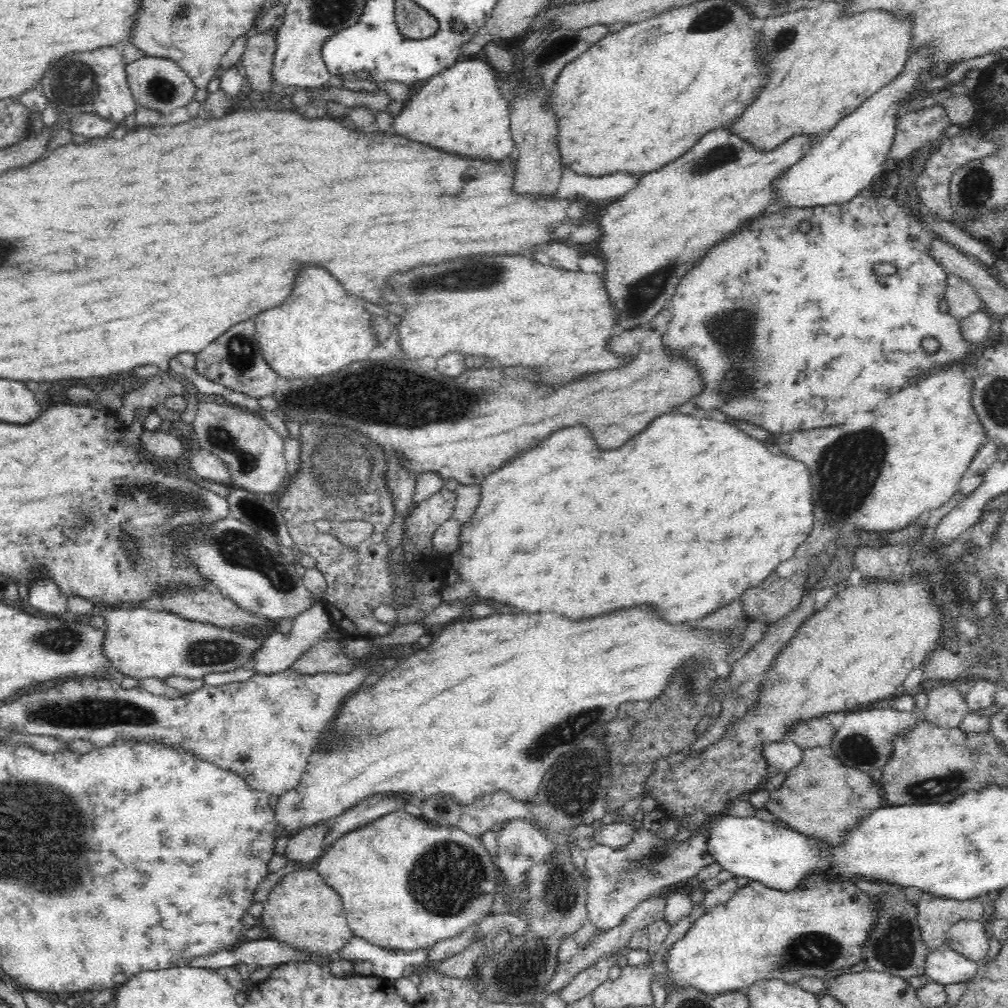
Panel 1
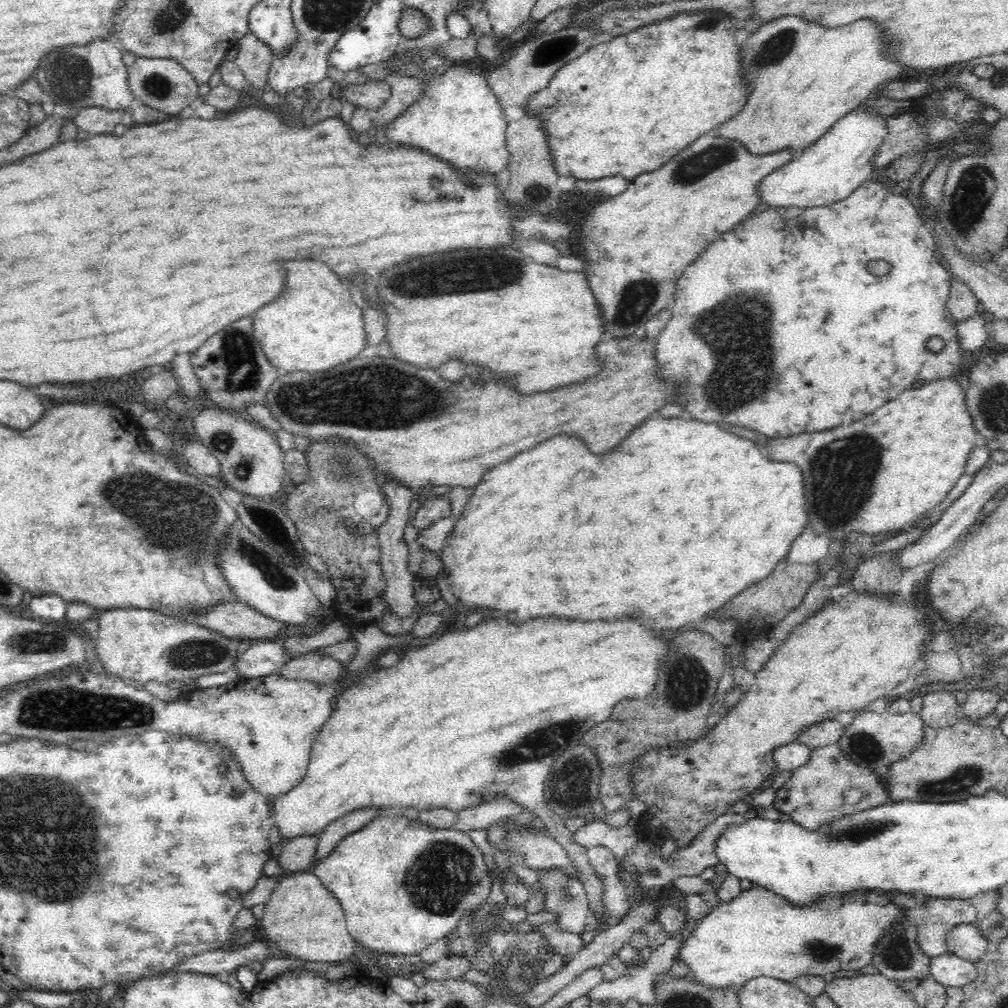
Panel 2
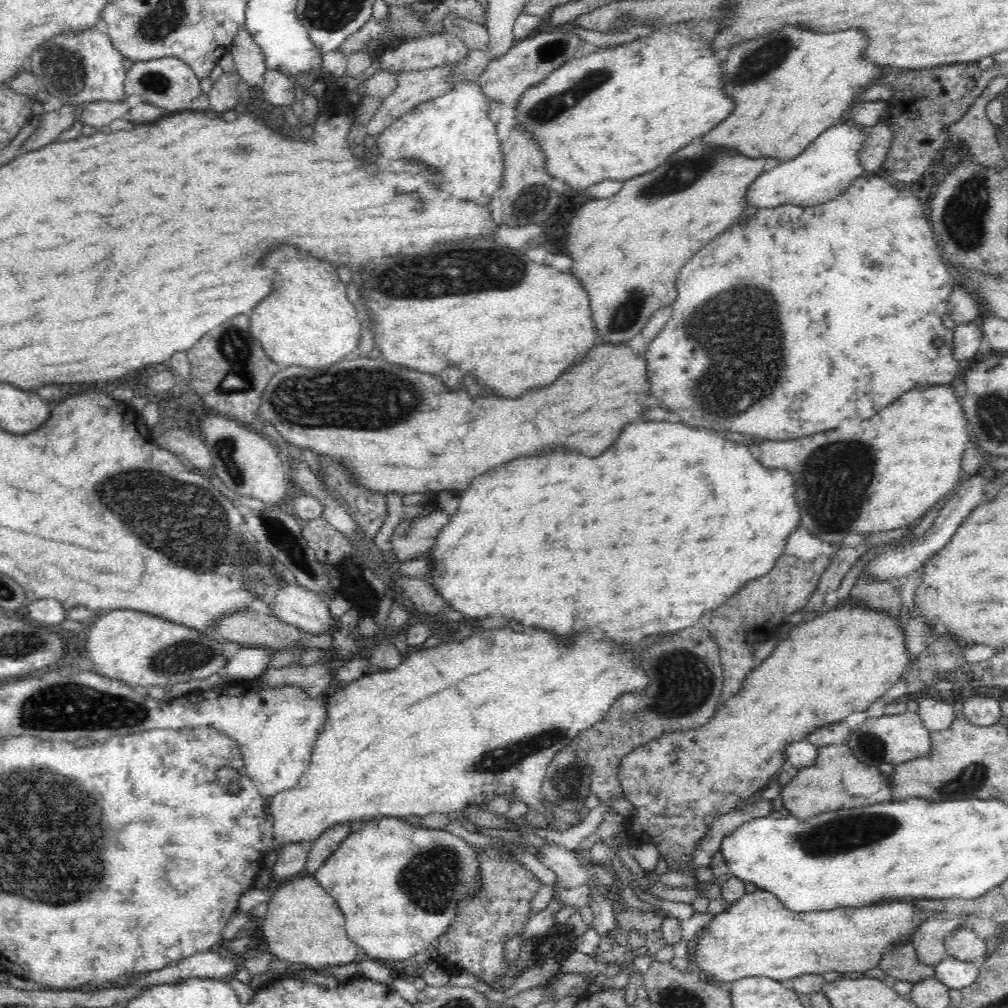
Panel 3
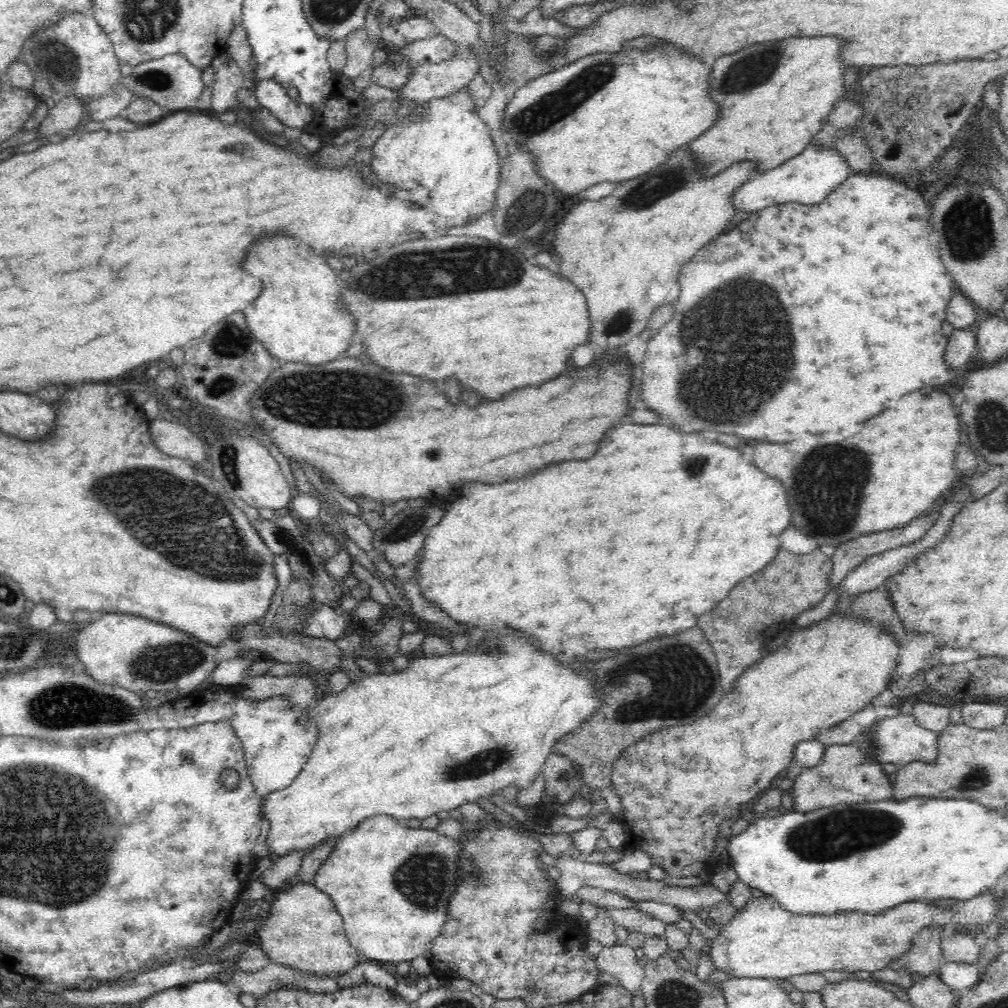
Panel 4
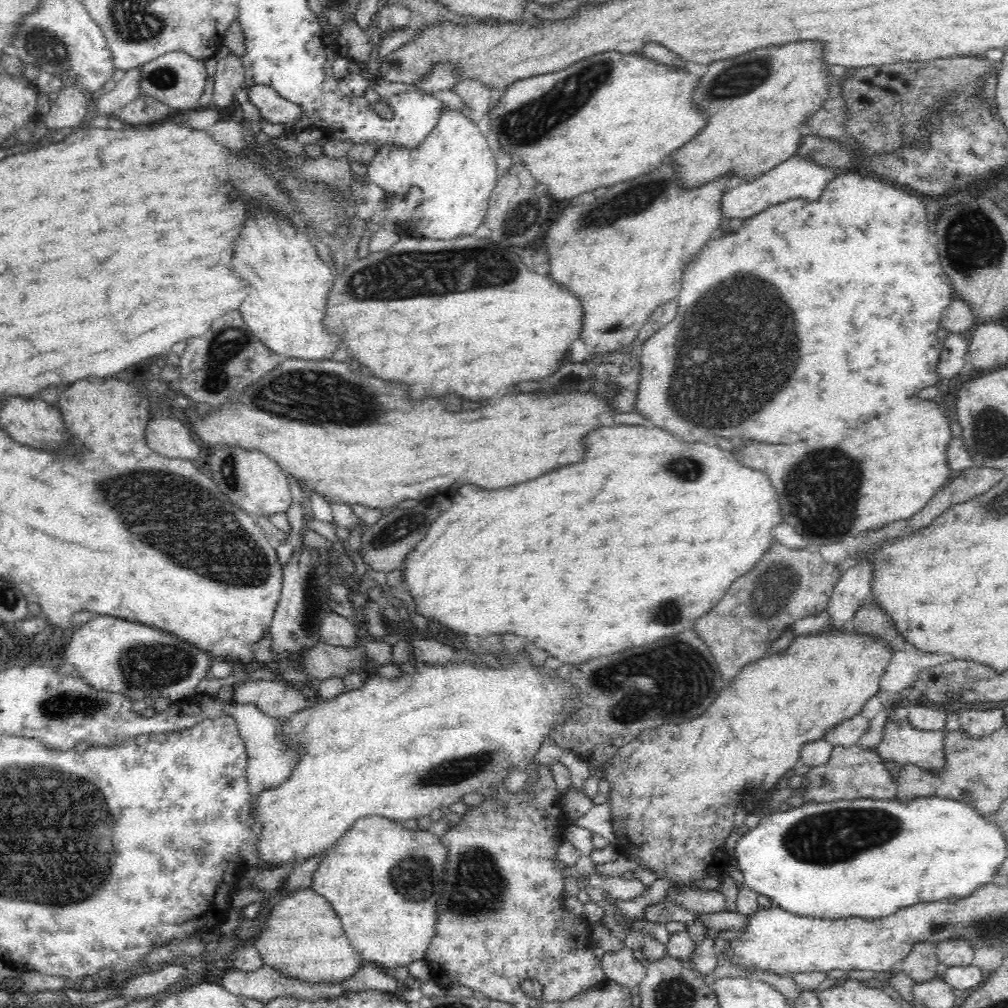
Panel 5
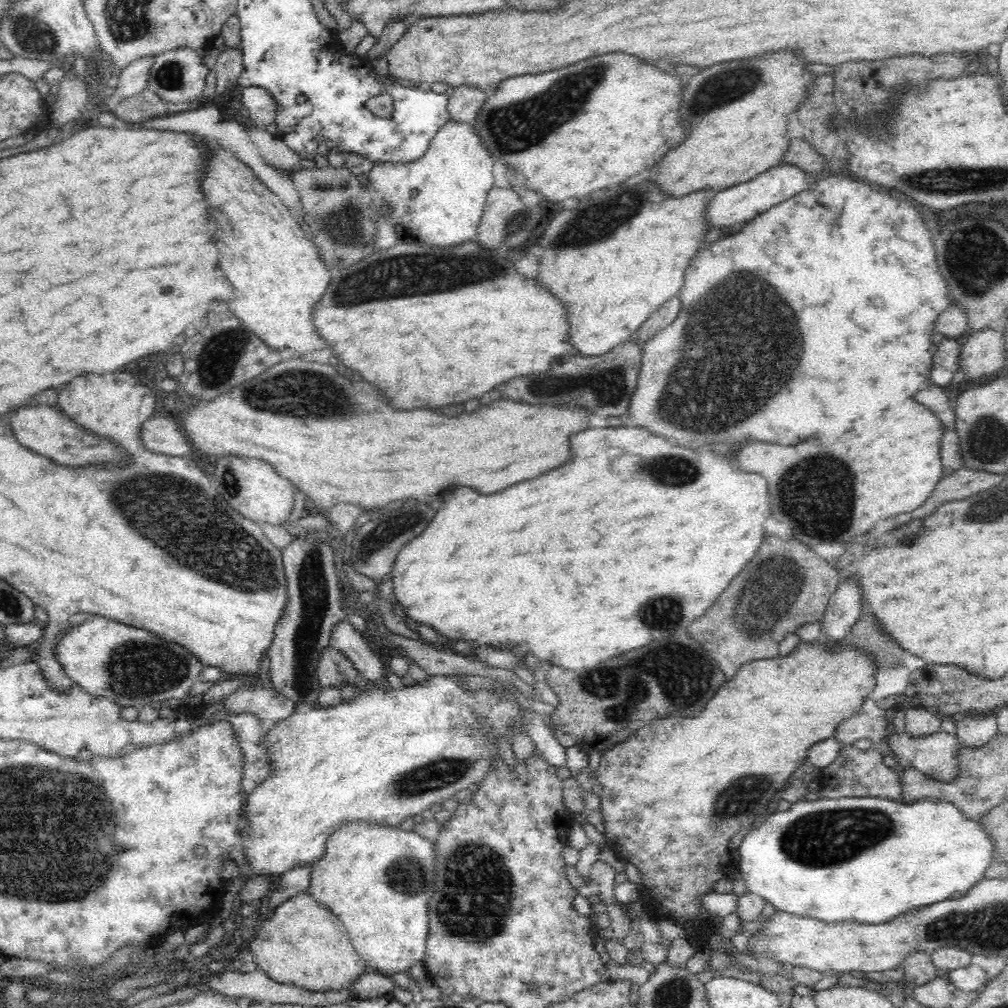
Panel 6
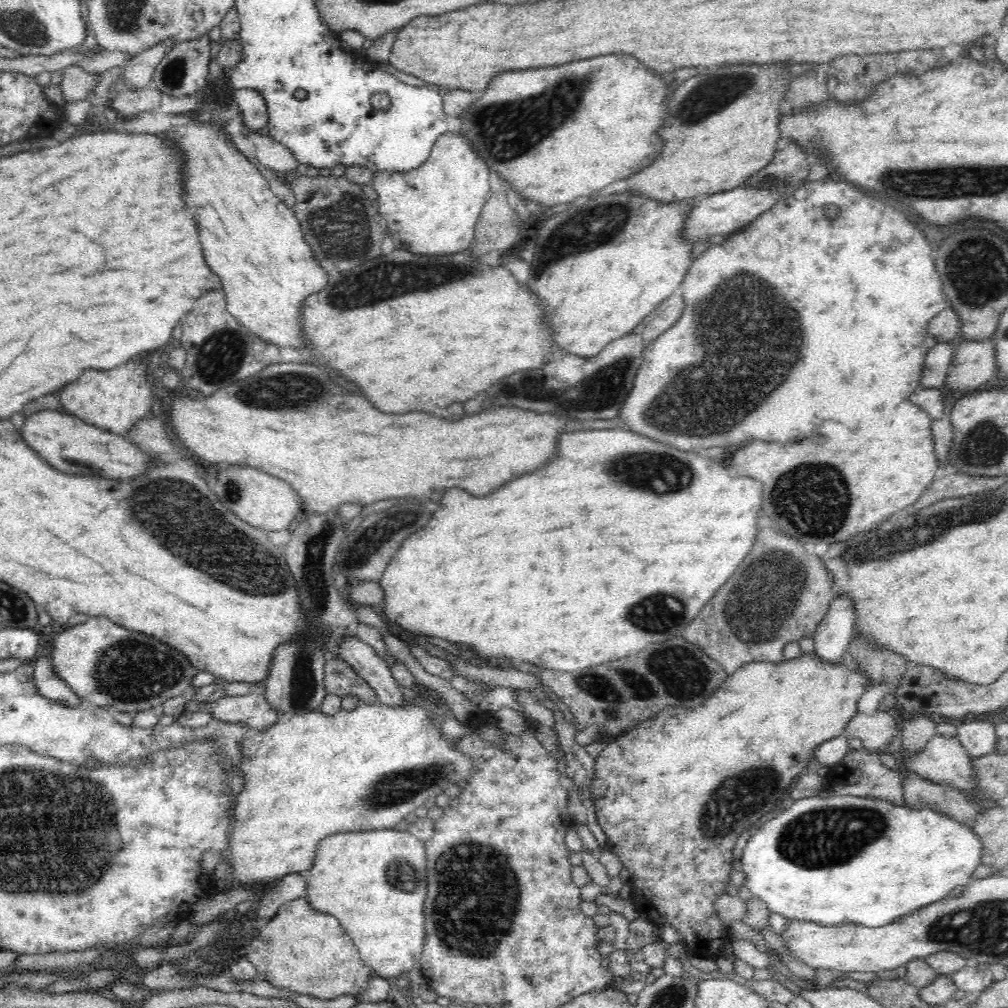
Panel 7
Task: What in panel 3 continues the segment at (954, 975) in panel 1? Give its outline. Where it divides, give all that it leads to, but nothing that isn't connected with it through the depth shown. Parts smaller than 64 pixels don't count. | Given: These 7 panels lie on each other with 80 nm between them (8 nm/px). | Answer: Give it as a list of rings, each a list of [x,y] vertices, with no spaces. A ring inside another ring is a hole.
[[[946,957],[933,966],[934,976],[948,988],[961,990],[973,985],[979,975],[978,963],[969,963]]]

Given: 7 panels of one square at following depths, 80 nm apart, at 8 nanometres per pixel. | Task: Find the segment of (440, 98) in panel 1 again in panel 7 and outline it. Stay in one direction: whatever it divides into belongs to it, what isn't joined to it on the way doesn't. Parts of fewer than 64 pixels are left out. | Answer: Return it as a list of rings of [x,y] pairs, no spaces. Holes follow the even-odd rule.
[[[446,131],[441,134],[432,147],[430,156],[422,166],[409,171],[378,171],[373,174],[372,186],[378,193],[380,214],[384,216],[388,228],[396,242],[414,254],[454,254],[466,250],[475,238],[475,226],[482,215],[486,195],[490,188],[490,168],[474,152],[470,140],[462,133]]]

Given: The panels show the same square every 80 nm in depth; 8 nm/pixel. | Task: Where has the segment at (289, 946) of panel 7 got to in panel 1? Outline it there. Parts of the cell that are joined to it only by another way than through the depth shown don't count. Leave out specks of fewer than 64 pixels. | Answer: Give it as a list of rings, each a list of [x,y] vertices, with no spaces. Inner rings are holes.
[[[299,868],[283,876],[270,891],[263,906],[262,919],[270,938],[290,944],[300,951],[308,951],[316,958],[325,955],[324,961],[342,957],[341,950],[354,936],[347,923],[347,916],[338,892],[330,888],[315,870]]]

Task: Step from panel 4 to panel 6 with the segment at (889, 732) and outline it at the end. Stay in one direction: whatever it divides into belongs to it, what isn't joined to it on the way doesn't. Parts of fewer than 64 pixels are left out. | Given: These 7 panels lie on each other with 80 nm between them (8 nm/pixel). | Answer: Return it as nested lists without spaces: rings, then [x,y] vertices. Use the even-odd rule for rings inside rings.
[[[938,731],[926,738],[911,738],[909,733],[894,732],[886,739],[890,750],[897,756],[899,764],[905,767],[914,767],[920,772],[924,773],[927,777],[942,781],[953,781],[959,773],[957,763],[957,752],[959,749],[960,741],[956,735],[946,734],[946,732]]]

